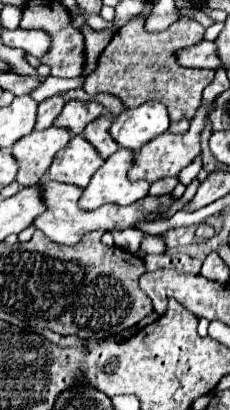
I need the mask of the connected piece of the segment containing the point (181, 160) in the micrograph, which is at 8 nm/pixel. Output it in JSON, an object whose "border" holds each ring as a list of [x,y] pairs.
{"border":[[[202,99],[192,123],[190,123],[190,129],[186,131],[186,135],[176,135],[170,133],[169,131],[164,134],[154,138],[149,143],[144,145],[138,152],[135,154],[135,164],[128,172],[128,179],[130,181],[148,181],[148,183],[154,183],[158,179],[164,179],[164,177],[174,177],[178,175],[186,165],[192,163],[192,159],[200,153],[200,133],[208,121],[208,115],[210,111],[214,109],[214,101],[206,103]]]}

